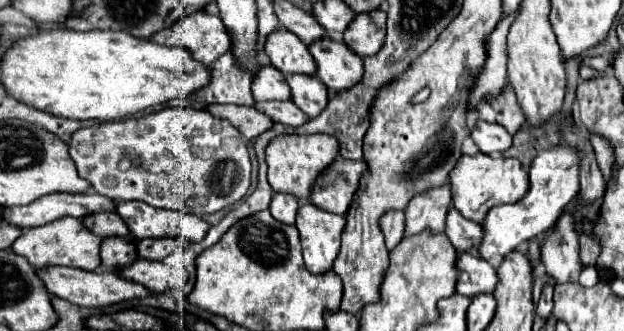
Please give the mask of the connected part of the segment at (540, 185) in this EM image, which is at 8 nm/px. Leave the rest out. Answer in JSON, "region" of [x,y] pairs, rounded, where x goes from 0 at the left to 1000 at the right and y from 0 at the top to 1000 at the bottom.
{"region":[[[897,432],[878,456],[869,456],[856,474],[853,486],[853,517],[849,517],[849,577],[843,583],[843,601],[821,613],[821,619],[804,619],[792,625],[779,650],[776,674],[776,722],[772,746],[766,746],[769,776],[785,782],[788,770],[814,770],[824,758],[833,734],[885,692],[894,668],[894,656],[907,637],[907,625],[923,601],[929,577],[929,468],[907,432]]]}

